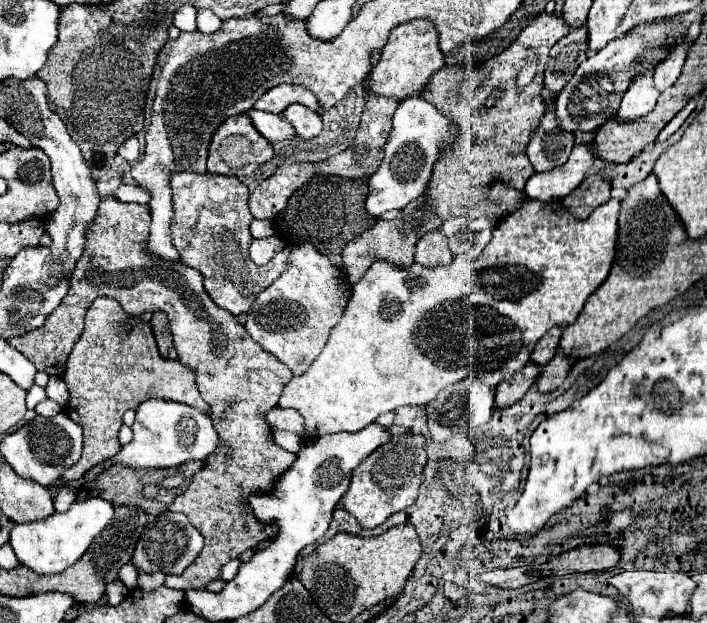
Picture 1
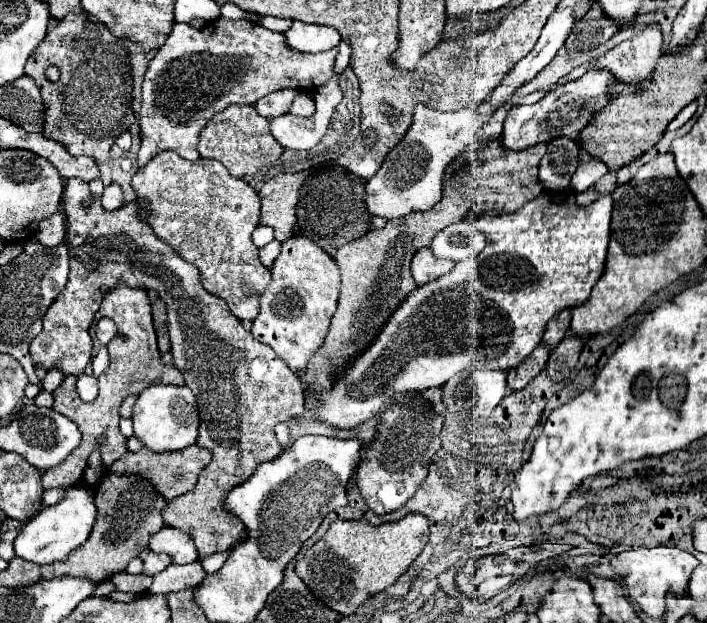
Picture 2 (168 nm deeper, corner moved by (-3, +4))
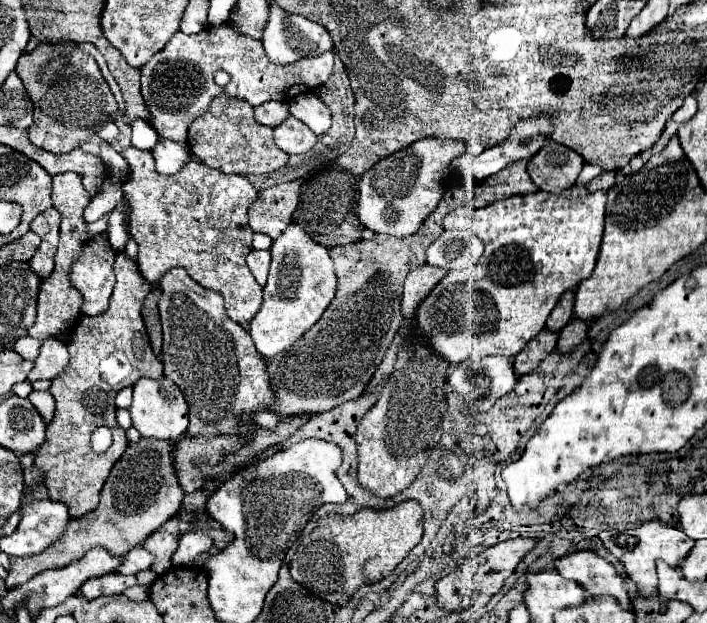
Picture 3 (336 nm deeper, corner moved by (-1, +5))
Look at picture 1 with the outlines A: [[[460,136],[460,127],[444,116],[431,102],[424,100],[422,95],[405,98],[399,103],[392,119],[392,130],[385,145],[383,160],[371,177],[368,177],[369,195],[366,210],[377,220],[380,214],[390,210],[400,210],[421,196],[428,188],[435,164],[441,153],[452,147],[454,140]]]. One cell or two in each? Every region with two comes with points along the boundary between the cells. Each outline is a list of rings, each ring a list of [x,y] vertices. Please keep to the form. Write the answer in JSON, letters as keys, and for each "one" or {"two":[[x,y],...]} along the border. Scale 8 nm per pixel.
{"A":"one"}

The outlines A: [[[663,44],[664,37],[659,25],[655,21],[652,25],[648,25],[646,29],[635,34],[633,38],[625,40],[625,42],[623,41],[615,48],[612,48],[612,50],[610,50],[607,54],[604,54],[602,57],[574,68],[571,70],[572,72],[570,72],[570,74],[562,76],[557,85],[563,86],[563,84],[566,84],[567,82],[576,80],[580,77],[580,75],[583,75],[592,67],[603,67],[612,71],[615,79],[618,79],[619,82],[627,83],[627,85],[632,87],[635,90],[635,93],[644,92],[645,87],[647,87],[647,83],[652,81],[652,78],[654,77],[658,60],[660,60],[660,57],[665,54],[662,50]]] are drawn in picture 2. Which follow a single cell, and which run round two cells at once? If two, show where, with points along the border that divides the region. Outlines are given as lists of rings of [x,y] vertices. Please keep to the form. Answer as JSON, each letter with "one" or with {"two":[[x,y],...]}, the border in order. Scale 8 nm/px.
{"A":"one"}

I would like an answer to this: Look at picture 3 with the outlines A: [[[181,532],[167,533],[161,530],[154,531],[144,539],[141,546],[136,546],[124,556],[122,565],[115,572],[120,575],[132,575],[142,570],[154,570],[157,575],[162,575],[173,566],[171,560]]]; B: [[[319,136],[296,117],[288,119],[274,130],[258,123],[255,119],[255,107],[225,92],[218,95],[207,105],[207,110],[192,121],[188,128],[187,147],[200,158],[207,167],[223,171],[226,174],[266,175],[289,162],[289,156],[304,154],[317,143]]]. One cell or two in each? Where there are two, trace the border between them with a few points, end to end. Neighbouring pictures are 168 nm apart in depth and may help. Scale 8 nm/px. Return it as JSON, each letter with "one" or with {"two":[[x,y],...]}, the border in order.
{"A":{"two":[[140,546],[145,548],[154,557],[150,565],[151,568]]},"B":{"two":[[273,130],[273,141],[288,156]]}}

